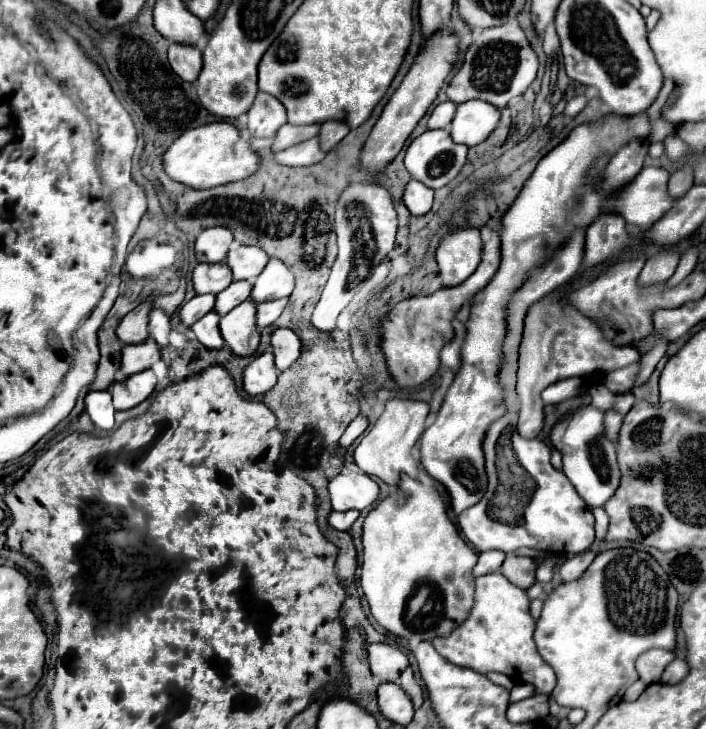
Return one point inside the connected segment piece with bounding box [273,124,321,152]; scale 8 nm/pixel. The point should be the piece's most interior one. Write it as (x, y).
(288, 135)

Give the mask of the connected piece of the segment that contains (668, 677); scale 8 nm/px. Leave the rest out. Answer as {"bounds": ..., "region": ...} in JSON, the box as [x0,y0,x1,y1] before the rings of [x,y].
{"bounds":[661,658,687,684],"region":[[[675,658],[669,666],[667,666],[667,670],[663,672],[663,676],[661,676],[661,682],[663,684],[677,684],[677,682],[681,682],[685,676],[687,676],[687,662],[685,660],[681,660],[681,658]]]}

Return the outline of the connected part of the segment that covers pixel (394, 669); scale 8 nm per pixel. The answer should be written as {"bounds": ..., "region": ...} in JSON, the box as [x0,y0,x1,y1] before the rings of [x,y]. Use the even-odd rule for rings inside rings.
{"bounds":[369,644,409,682],"region":[[[371,644],[369,666],[371,666],[373,676],[379,678],[379,682],[397,682],[401,672],[409,666],[409,660],[403,652],[387,644]]]}

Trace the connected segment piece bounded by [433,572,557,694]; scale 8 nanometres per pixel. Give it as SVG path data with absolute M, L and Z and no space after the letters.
M501 572L475 578L475 606L471 616L457 626L447 638L435 638L433 646L443 658L457 666L471 668L479 674L501 672L515 682L529 682L539 694L551 694L555 672L543 662L533 642L535 620L529 614L527 594L513 586Z

